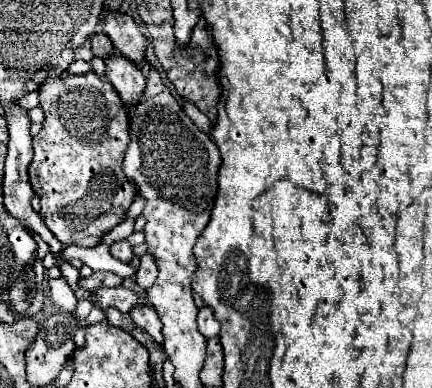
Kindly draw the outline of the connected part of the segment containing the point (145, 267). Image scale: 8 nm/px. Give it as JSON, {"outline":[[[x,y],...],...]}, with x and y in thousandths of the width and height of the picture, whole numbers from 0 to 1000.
{"outline":[[[331,655],[326,660],[326,686],[322,686],[322,701],[317,701],[317,732],[340,747],[363,716],[363,680],[359,680],[359,665],[350,655]]]}

